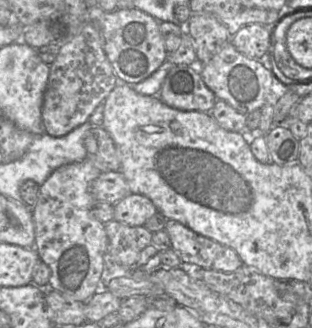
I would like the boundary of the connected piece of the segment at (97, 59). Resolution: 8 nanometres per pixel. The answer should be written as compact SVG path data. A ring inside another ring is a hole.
M94 23L81 30L60 47L50 72L42 104L42 122L46 134L59 137L88 121L95 108L116 85L117 76L105 54L103 38Z

